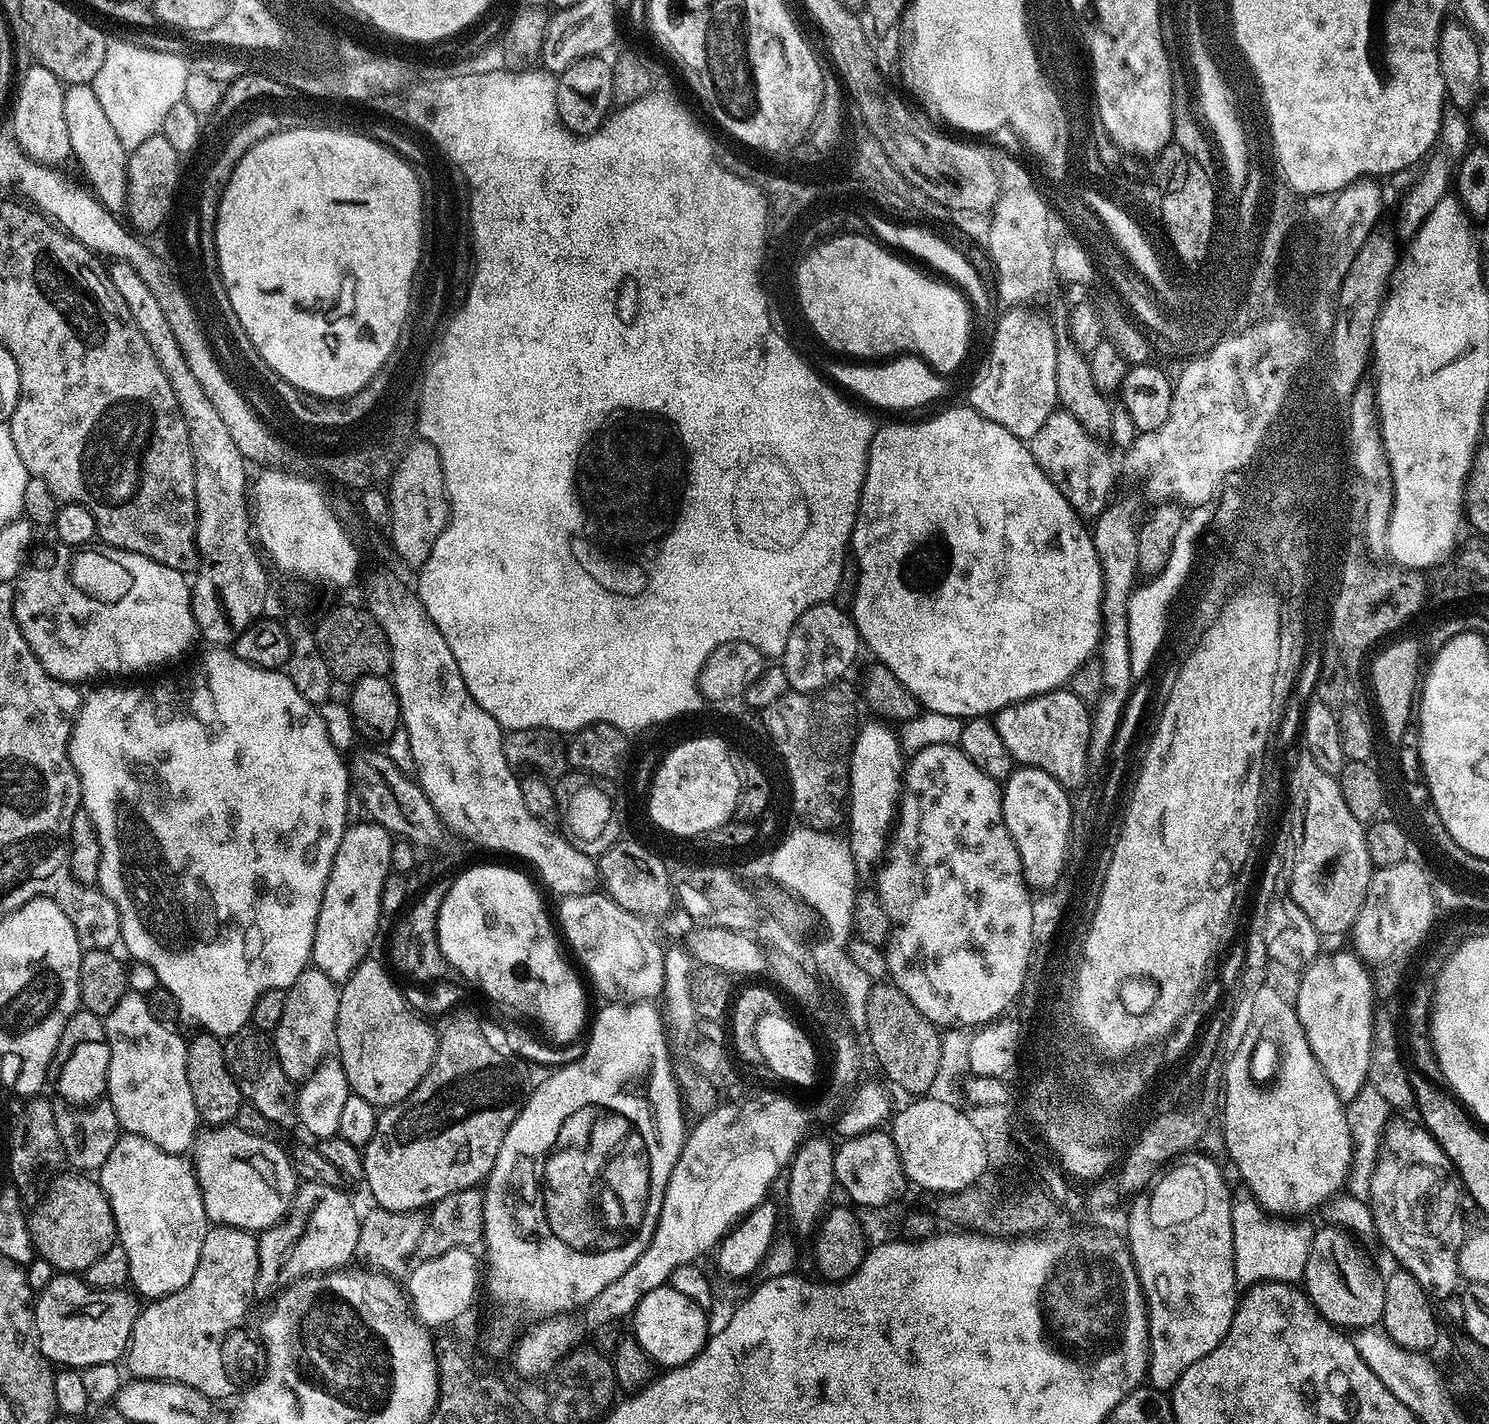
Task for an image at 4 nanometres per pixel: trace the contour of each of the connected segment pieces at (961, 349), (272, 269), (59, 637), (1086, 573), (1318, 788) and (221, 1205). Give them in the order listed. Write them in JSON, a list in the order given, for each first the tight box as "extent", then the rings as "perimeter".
[{"extent":[794,236,973,373],"perimeter":[[[864,236],[830,239],[821,239],[815,247],[803,253],[804,261],[795,265],[794,296],[807,327],[812,327],[830,347],[845,352],[848,358],[892,358],[897,354],[911,354],[927,362],[928,366],[940,364],[946,373],[953,373],[954,368],[967,358],[968,339],[972,336],[973,313],[959,287],[940,278],[931,280],[927,271],[919,272],[915,263],[893,254],[875,239],[867,240]]]},{"extent":[216,128,416,401],"perimeter":[[[290,128],[288,132],[274,133],[258,142],[238,162],[234,174],[220,199],[216,219],[216,249],[218,250],[218,277],[224,284],[234,306],[234,314],[254,342],[254,349],[285,382],[300,393],[321,400],[340,401],[360,392],[379,373],[394,350],[402,329],[402,310],[408,305],[408,268],[416,264],[414,248],[414,220],[416,220],[416,180],[408,180],[408,172],[400,172],[400,164],[392,164],[392,156],[375,148],[371,141],[357,140],[342,130],[318,128]]]},{"extent":[14,546,198,682],"perimeter":[[[56,546],[53,552],[36,552],[20,573],[14,616],[38,662],[55,680],[81,682],[100,675],[142,674],[184,655],[198,638],[191,585],[185,573],[132,551],[96,547],[85,546],[75,552]]]},{"extent":[850,406,1104,718],"perimeter":[[[970,406],[963,407],[948,408],[917,424],[888,424],[873,431],[850,545],[851,555],[860,571],[850,615],[860,631],[863,647],[867,651],[869,648],[880,659],[877,661],[888,668],[890,674],[910,690],[910,694],[914,694],[921,709],[971,718],[995,714],[1001,708],[1029,700],[1031,696],[1063,689],[1072,675],[1093,659],[1104,631],[1100,613],[1104,572],[1100,569],[1089,525],[1084,525],[1087,523],[1076,513],[1074,506],[1062,498],[1054,482],[1050,482],[1038,462],[1034,462],[1027,443],[1010,434],[1010,430],[998,426],[998,422],[990,422],[990,418],[978,414]]]},{"extent":[1287,758,1374,937],"perimeter":[[[1304,758],[1294,768],[1294,784],[1305,802],[1298,833],[1296,861],[1287,881],[1287,895],[1314,922],[1321,937],[1340,936],[1356,923],[1366,898],[1368,883],[1374,871],[1367,852],[1365,825],[1350,814],[1346,798],[1342,798],[1340,781],[1326,774],[1314,762]]]},{"extent":[194,1126,298,1234],"perimeter":[[[212,1126],[194,1141],[196,1181],[204,1209],[213,1225],[241,1228],[253,1234],[273,1228],[288,1216],[296,1197],[298,1177],[289,1153],[272,1140],[237,1126]]]}]

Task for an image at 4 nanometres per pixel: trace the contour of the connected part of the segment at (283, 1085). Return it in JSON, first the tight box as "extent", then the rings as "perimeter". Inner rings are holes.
{"extent":[224,1026,297,1128],"perimeter":[[[251,1026],[238,1029],[224,1040],[226,1066],[238,1086],[241,1097],[252,1103],[252,1108],[264,1120],[277,1124],[280,1128],[297,1127],[297,1085],[282,1070],[282,1062],[276,1057],[273,1037]]]}

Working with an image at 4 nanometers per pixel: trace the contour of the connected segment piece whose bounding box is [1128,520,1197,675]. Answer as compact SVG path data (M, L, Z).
M1185 521L1182 530L1178 530L1178 538L1174 538L1168 561L1164 563L1164 567L1153 575L1156 577L1149 584L1141 583L1132 589L1128 598L1130 670L1132 675L1143 672L1145 664L1148 664L1149 657L1152 656L1152 651L1158 650L1157 641L1160 641L1161 624L1164 624L1164 604L1167 604L1173 592L1169 586L1178 582L1184 576L1185 569L1188 568L1189 552L1192 552L1190 542L1193 541L1193 537L1197 536L1196 531L1197 527L1193 521Z

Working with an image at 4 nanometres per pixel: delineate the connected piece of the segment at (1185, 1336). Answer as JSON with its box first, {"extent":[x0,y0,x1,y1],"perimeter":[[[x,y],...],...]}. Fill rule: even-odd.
{"extent":[1127,1155,1238,1393],"perimeter":[[[1187,1155],[1184,1166],[1175,1165],[1165,1171],[1147,1191],[1137,1195],[1132,1208],[1127,1209],[1128,1252],[1132,1255],[1132,1268],[1138,1274],[1148,1308],[1146,1380],[1163,1393],[1171,1390],[1194,1362],[1206,1358],[1206,1354],[1226,1338],[1238,1303],[1234,1234],[1230,1226],[1234,1192],[1228,1189],[1223,1170],[1210,1157],[1202,1155]]]}

